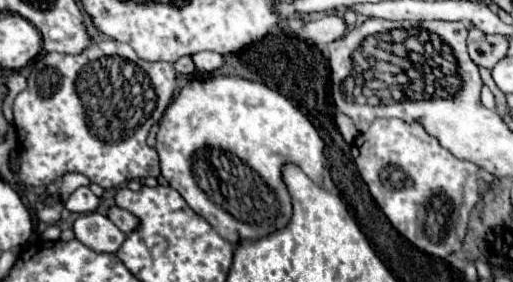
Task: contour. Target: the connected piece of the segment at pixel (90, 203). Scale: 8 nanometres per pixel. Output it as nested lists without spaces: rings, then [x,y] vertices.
[[[78,188],[66,202],[66,208],[76,214],[88,214],[98,208],[98,198],[92,194],[90,188]]]

